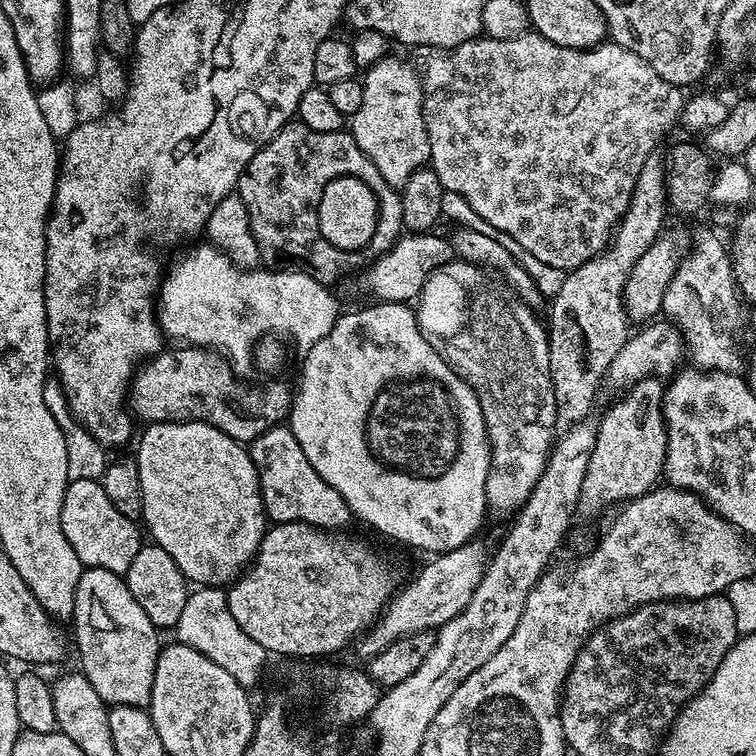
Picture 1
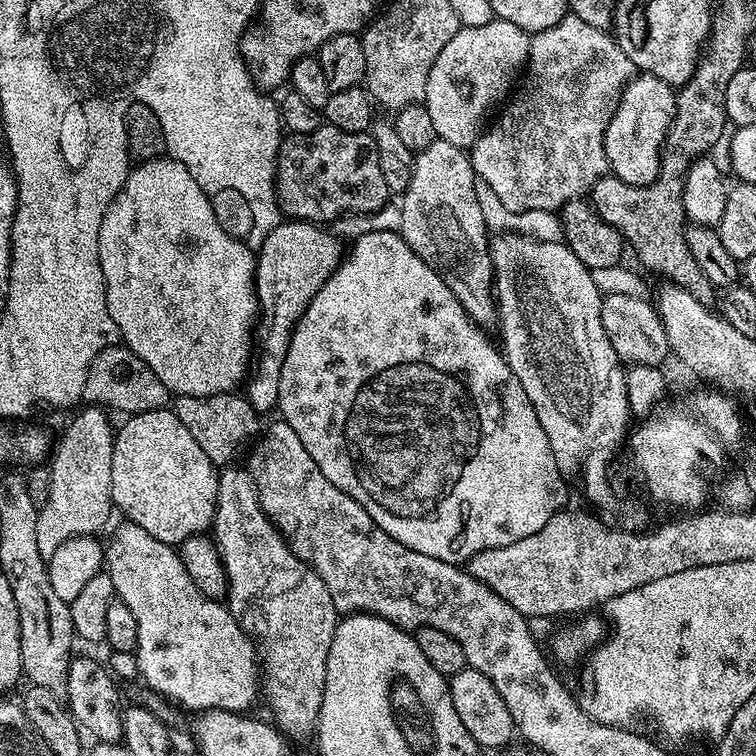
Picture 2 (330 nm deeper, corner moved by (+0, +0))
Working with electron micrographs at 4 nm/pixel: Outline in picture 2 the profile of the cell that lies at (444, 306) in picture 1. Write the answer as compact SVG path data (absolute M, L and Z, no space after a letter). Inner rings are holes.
M436 139L426 150L415 153L412 162L412 177L408 188L399 201L402 210L400 237L426 262L440 273L450 290L462 302L464 313L481 326L488 326L496 320L496 297L494 295L494 269L490 251L490 226L482 216L476 193L476 171L472 168L471 155L465 149L450 142Z

